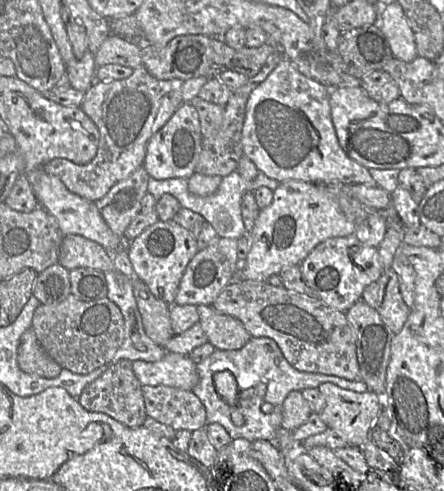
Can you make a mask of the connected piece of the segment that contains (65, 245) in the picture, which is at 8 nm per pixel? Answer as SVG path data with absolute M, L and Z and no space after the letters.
M80 235L64 236L58 263L68 271L76 268L89 268L102 272L115 269L112 254L100 244Z

